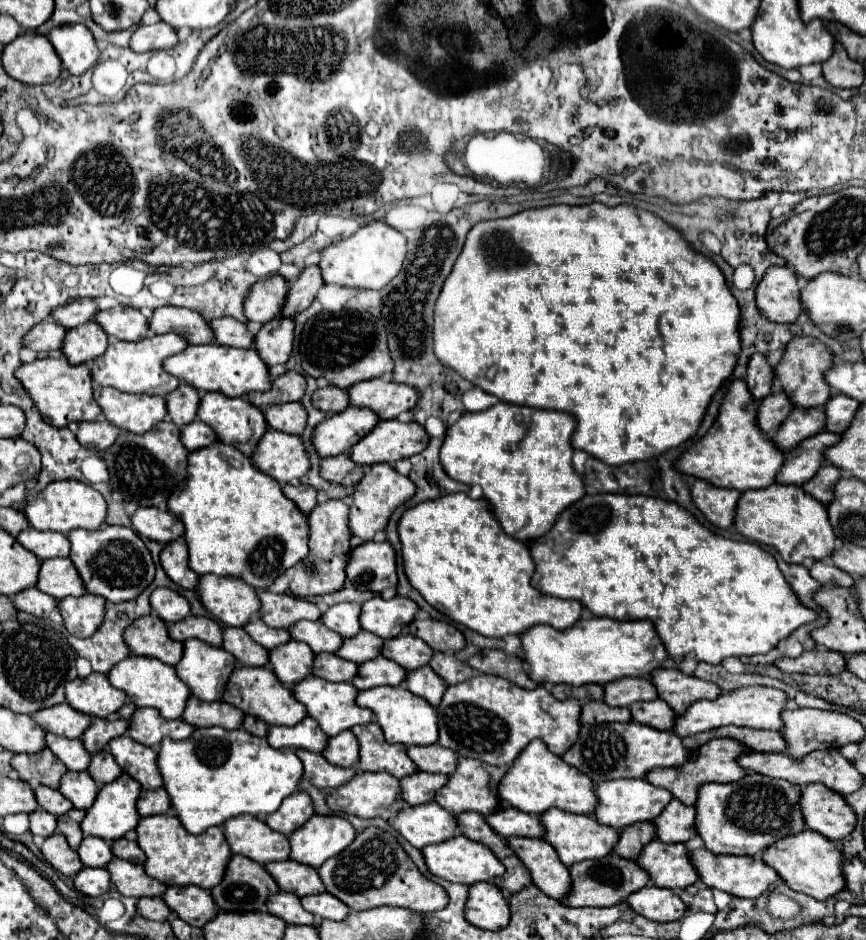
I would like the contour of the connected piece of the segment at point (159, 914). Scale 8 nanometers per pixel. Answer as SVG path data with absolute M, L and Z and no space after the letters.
M141 898L137 902L137 910L147 920L167 920L167 916L171 914L171 910L161 898Z

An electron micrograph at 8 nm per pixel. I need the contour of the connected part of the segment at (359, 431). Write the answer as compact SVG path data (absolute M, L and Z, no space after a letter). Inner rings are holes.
M345 408L343 412L331 414L317 424L311 444L321 458L337 456L349 452L349 448L367 436L377 422L377 416L367 408Z

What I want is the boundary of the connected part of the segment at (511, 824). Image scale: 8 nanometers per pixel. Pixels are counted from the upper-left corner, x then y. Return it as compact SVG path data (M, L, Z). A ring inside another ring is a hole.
M513 806L497 808L493 816L487 816L485 822L503 838L507 836L529 836L529 838L541 838L543 828L537 816L521 812Z

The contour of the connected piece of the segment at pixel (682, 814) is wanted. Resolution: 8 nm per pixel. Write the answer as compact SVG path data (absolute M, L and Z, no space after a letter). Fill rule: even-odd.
M671 800L665 806L665 812L657 820L653 820L657 828L657 838L665 844L679 844L687 842L689 838L695 836L695 808L685 806L679 800Z

